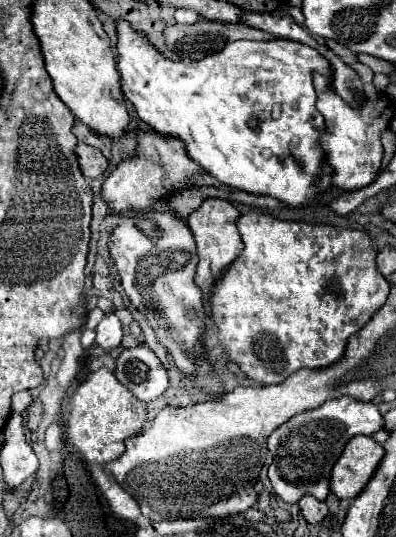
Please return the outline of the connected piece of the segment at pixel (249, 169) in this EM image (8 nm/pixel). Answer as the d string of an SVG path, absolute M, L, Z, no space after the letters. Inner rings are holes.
M123 19L117 21L117 37L117 67L121 73L123 95L135 105L141 121L153 131L177 137L185 145L189 159L193 159L205 173L233 189L267 195L287 207L307 207L333 189L333 169L329 169L325 149L319 145L321 133L325 133L325 121L315 107L317 91L313 87L313 75L321 73L333 77L333 65L317 49L289 39L233 41L227 43L221 53L201 61L175 63L157 53L157 49ZM275 109L281 109L281 115L273 115Z

